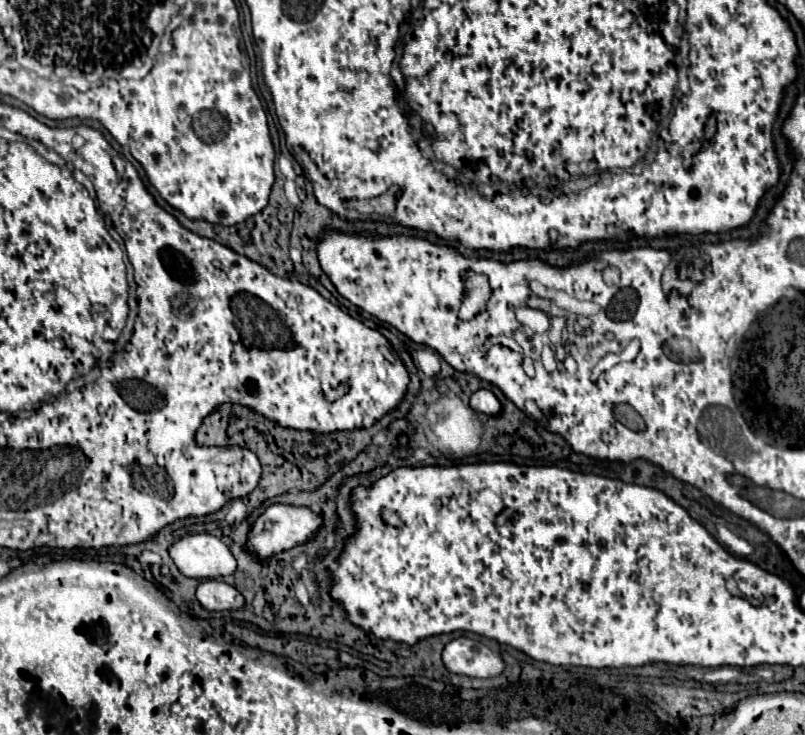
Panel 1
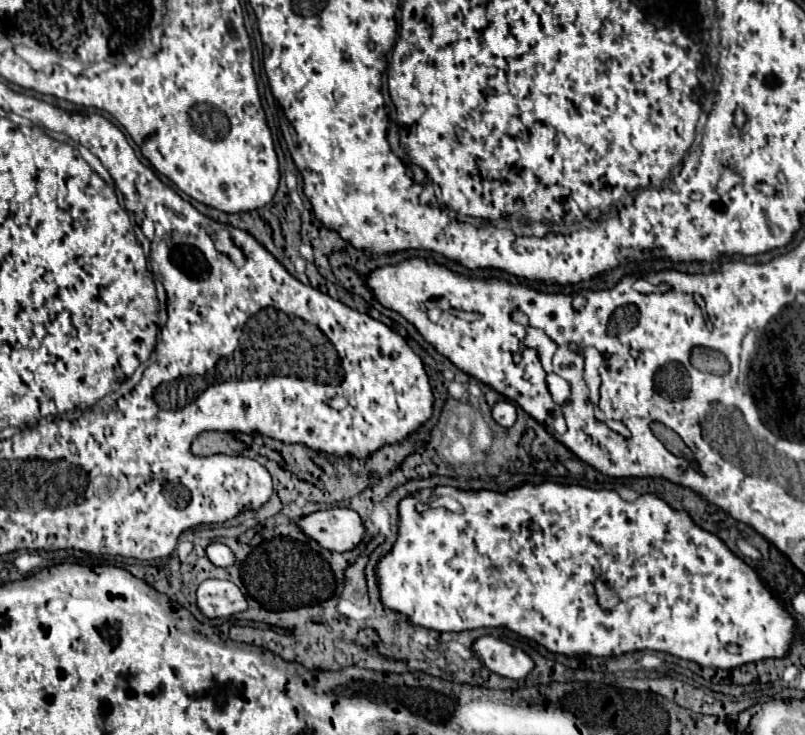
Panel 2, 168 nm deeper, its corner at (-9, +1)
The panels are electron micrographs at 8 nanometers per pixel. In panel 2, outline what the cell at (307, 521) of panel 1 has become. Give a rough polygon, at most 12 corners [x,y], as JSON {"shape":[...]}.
{"shape":[[337,506],[295,524],[321,548],[353,550],[365,532],[357,512]]}

